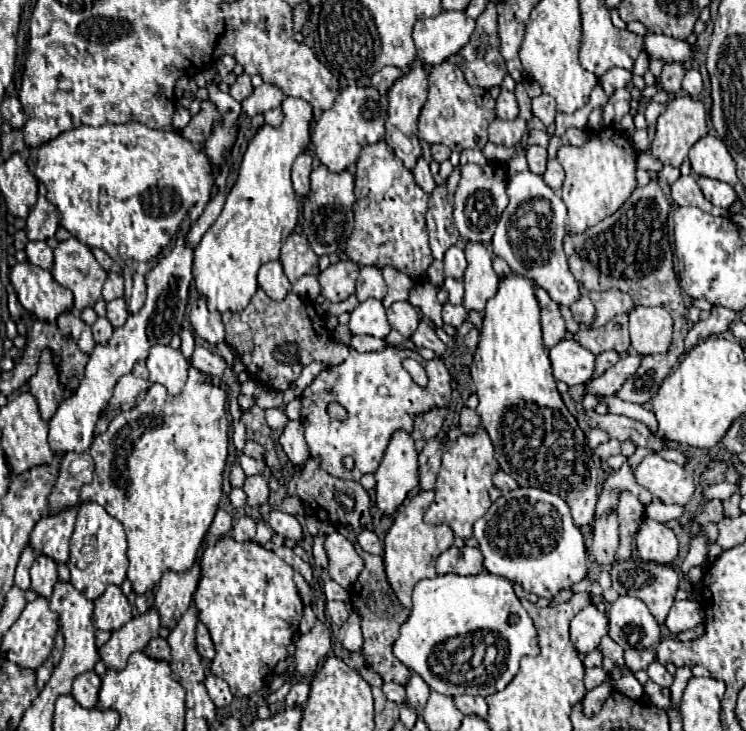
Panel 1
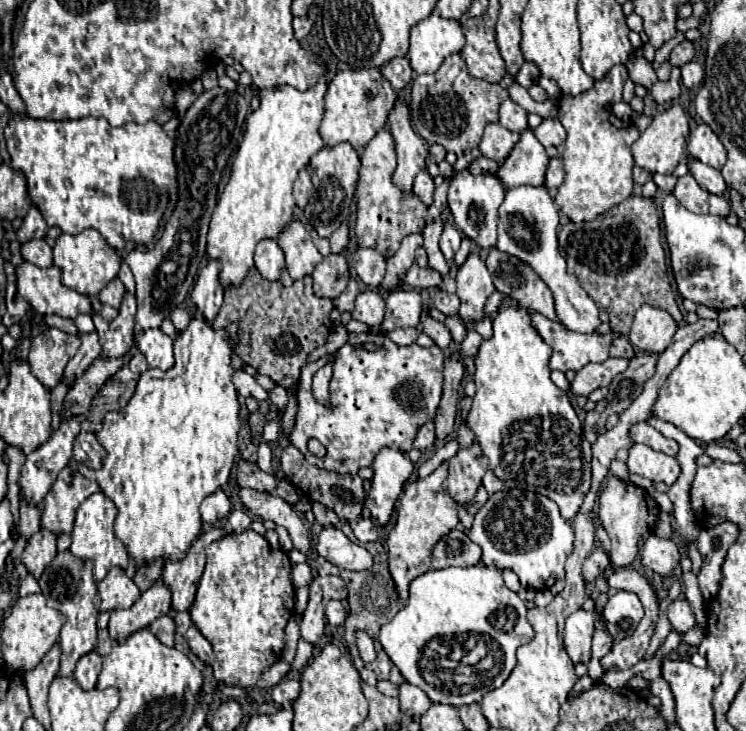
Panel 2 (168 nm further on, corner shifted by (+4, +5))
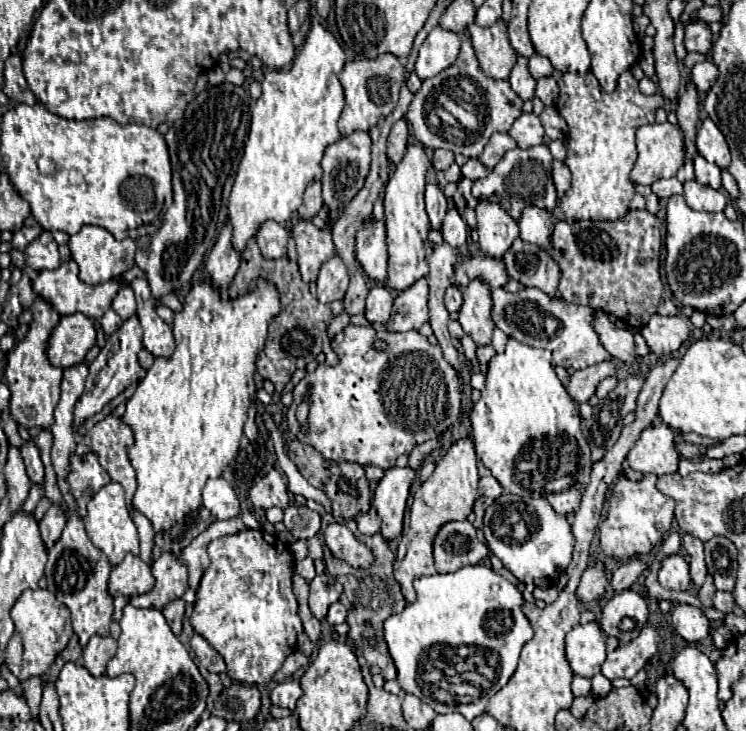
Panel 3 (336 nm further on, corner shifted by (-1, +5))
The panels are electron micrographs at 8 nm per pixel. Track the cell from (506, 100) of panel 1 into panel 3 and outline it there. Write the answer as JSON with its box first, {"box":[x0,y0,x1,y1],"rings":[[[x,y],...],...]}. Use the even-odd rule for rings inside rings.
{"box":[508,113,546,149],"rings":[[[522,113],[522,115],[514,121],[514,125],[512,125],[512,129],[510,129],[508,133],[510,133],[510,137],[512,137],[522,149],[532,147],[532,145],[540,145],[540,143],[546,141],[542,123],[540,123],[540,119],[538,119],[534,113]]]}

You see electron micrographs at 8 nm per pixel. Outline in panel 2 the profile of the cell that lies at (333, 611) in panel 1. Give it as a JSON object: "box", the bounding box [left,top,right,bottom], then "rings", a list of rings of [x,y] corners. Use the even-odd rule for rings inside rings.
{"box":[325,601,347,627],"rings":[[[331,601],[331,603],[327,603],[325,617],[327,617],[329,625],[335,625],[335,627],[343,625],[343,623],[345,623],[345,617],[347,617],[343,603],[341,603],[341,601]]]}

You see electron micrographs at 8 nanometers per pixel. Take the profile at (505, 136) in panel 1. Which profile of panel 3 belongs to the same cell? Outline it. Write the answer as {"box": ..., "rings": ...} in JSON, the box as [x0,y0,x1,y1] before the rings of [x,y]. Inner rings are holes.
{"box":[480,133,516,167],"rings":[[[496,133],[492,135],[492,139],[488,141],[488,145],[484,147],[484,153],[480,157],[480,161],[486,165],[486,167],[496,167],[500,163],[500,159],[504,157],[504,153],[508,149],[514,149],[516,147],[516,141],[508,135],[508,133]]]}

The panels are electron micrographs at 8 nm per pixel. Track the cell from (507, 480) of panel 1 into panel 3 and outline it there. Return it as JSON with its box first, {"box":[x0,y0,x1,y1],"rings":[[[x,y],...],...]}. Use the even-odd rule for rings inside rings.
{"box":[480,475,502,499],"rings":[[[482,475],[480,477],[480,495],[486,499],[496,499],[502,493],[502,485],[492,477],[492,475]]]}

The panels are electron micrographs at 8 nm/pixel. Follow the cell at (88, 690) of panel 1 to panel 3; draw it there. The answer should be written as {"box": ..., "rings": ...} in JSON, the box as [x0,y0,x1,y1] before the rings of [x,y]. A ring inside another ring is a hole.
{"box":[82,635,116,677],"rings":[[[96,635],[84,647],[84,655],[82,655],[84,667],[92,675],[100,677],[106,673],[106,663],[108,663],[108,659],[112,659],[114,653],[116,653],[116,641],[112,637],[98,637]]]}

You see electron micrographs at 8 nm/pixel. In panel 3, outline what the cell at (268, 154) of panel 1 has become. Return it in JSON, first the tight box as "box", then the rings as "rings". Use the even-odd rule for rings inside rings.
{"box":[228,23,346,253],"rings":[[[314,23],[292,67],[266,73],[262,81],[262,97],[256,101],[252,109],[252,125],[250,125],[248,143],[244,147],[236,181],[228,199],[232,245],[236,247],[236,251],[240,253],[246,251],[248,239],[252,239],[258,233],[264,221],[270,221],[270,219],[276,223],[290,221],[302,203],[302,193],[308,187],[308,183],[312,183],[314,179],[316,181],[322,179],[320,161],[322,161],[324,149],[342,137],[336,123],[344,107],[344,91],[338,81],[338,73],[342,71],[344,63],[346,63],[346,57],[340,43],[320,23]]]}

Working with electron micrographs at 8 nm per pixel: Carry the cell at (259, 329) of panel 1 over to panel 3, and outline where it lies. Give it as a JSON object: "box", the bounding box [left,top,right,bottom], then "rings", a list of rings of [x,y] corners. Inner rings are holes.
{"box":[228,239,344,391],"rings":[[[252,239],[248,243],[248,249],[242,253],[240,269],[228,289],[228,297],[238,299],[240,295],[252,293],[256,289],[256,279],[264,279],[264,281],[272,283],[280,293],[280,313],[268,325],[268,339],[266,339],[264,349],[258,355],[256,371],[264,379],[270,379],[274,383],[276,391],[282,391],[290,383],[294,371],[304,369],[308,361],[316,359],[318,353],[322,353],[322,347],[328,341],[326,329],[328,329],[330,321],[344,311],[344,303],[334,301],[334,303],[322,305],[317,299],[316,283],[304,283],[300,279],[296,263],[288,261],[288,257],[280,259],[280,261],[264,259],[260,255],[256,241]]]}

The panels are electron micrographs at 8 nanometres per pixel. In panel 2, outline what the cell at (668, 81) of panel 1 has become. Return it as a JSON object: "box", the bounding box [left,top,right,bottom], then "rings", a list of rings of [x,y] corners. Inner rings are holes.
{"box":[669,39,695,67],"rings":[[[685,39],[683,43],[679,43],[679,45],[671,51],[669,61],[671,61],[673,67],[683,67],[683,65],[689,63],[693,57],[695,57],[695,45]]]}

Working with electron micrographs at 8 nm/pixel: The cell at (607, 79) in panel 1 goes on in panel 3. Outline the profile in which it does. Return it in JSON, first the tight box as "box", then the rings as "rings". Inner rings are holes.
{"box":[556,69,664,219],"rings":[[[628,69],[618,77],[612,95],[600,87],[592,73],[564,73],[558,85],[560,97],[556,109],[568,123],[566,165],[572,171],[572,187],[560,199],[560,207],[566,219],[620,219],[636,195],[636,187],[630,179],[630,171],[636,163],[636,129],[654,123],[654,111],[664,105],[664,97],[642,95],[638,91],[638,81]]]}

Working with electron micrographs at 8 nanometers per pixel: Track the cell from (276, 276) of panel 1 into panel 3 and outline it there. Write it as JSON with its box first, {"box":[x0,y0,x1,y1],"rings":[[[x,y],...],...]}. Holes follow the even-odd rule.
{"box":[256,221,288,259],"rings":[[[266,221],[256,233],[258,247],[266,259],[282,259],[286,257],[288,231],[284,225],[276,221]]]}

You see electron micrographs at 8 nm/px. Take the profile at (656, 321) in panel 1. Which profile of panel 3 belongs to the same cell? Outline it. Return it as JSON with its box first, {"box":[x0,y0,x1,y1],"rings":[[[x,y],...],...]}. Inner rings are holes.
{"box":[640,315,688,359],"rings":[[[652,315],[650,321],[640,329],[640,333],[646,339],[650,351],[662,359],[670,357],[674,351],[680,349],[680,345],[688,337],[688,325],[680,315],[676,317]]]}

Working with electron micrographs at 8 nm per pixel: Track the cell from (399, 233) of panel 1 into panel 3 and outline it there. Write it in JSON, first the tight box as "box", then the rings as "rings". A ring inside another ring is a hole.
{"box":[386,119,408,165],"rings":[[[404,119],[396,121],[396,125],[392,127],[390,135],[388,135],[388,145],[386,145],[386,155],[390,165],[396,165],[402,161],[404,153],[406,153],[406,145],[408,145],[408,125]]]}

